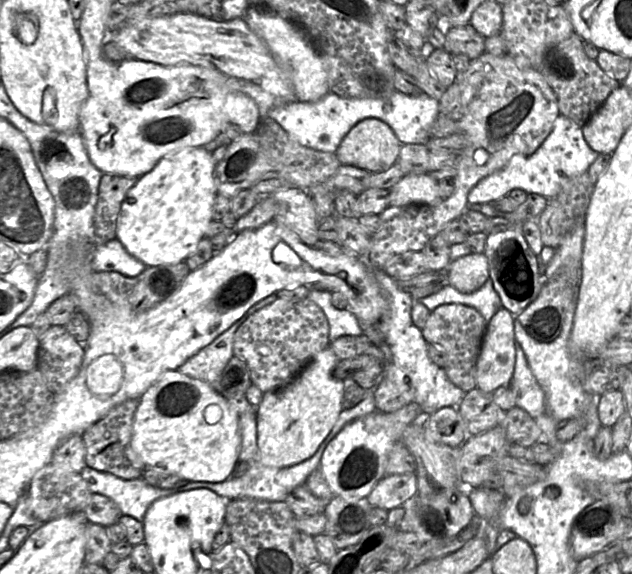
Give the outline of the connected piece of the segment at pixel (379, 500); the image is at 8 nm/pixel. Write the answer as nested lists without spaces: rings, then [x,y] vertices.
[[[415,472],[385,475],[367,496],[371,506],[391,510],[402,506],[417,492]]]

